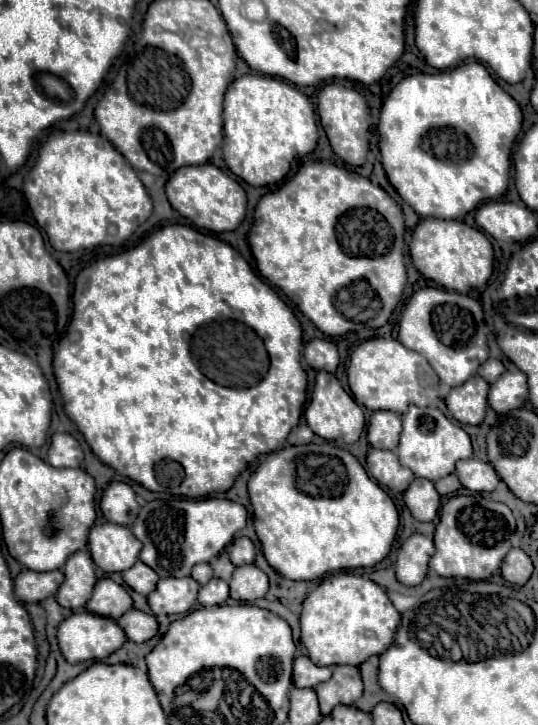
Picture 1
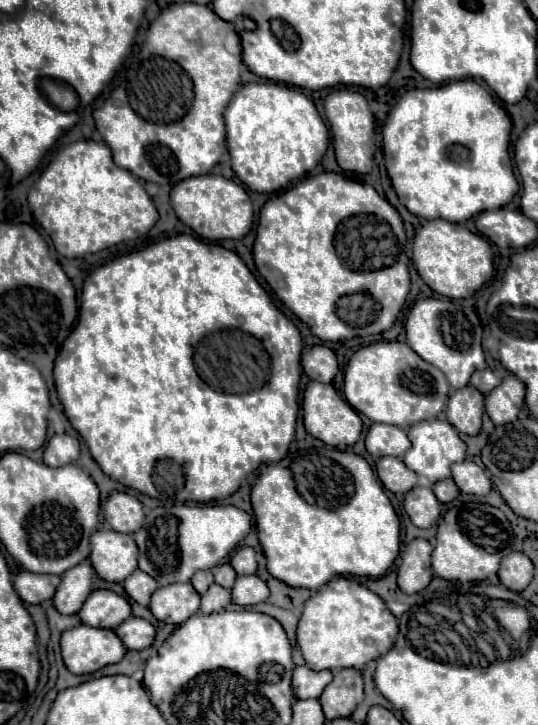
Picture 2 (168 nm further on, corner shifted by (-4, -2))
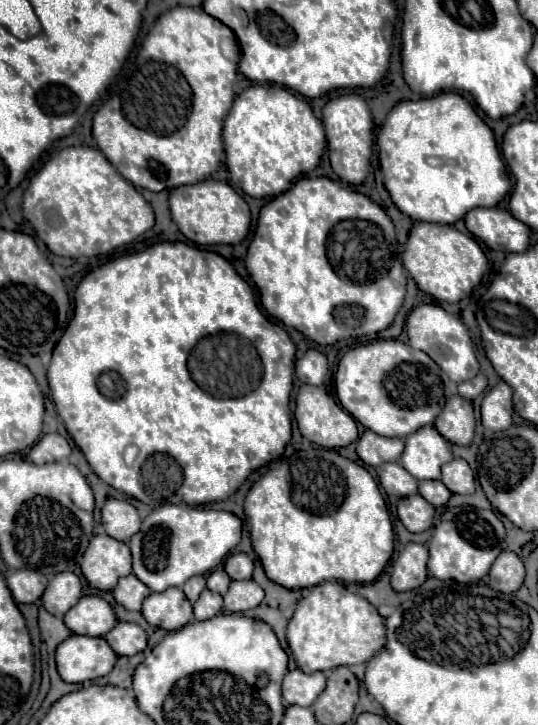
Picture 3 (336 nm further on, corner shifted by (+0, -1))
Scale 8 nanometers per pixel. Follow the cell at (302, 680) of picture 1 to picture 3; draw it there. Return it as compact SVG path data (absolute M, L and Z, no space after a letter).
M293 670L287 672L287 676L283 678L283 700L293 706L311 706L315 702L315 698L325 690L325 674L323 672L313 672L313 674L305 674L303 670Z

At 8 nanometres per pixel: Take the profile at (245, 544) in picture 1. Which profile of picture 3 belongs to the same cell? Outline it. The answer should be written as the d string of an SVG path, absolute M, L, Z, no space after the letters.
M231 554L225 560L225 570L231 580L247 580L253 574L253 562L247 554Z

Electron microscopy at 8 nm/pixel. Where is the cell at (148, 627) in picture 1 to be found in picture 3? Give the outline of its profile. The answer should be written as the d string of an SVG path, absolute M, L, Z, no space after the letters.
M117 622L115 628L105 634L105 640L117 656L133 656L147 646L145 630L133 622Z

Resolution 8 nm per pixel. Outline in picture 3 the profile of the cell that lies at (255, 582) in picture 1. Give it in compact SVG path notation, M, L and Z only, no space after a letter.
M233 580L229 592L225 594L225 610L245 612L263 602L263 588L253 580Z

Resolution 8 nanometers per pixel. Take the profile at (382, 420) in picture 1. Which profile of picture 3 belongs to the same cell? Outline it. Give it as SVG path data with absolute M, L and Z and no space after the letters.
M365 430L363 436L357 440L357 456L367 466L379 466L385 462L397 462L403 446L405 444L399 438L385 438L371 430Z

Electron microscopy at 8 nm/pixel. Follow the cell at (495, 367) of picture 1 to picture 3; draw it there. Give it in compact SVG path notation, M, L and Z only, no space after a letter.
M477 374L475 378L467 380L467 382L459 382L457 384L457 394L461 398L467 398L467 400L475 400L479 394L483 394L483 390L487 388L487 378L483 374Z

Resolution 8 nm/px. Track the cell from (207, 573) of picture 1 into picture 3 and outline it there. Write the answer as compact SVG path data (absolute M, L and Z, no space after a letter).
M195 576L195 578L189 578L183 586L183 592L187 594L187 600L189 602L195 602L199 598L199 594L203 592L205 588L205 576Z

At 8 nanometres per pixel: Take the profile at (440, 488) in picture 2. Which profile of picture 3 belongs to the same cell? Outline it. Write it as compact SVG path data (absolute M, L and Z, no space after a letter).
M423 480L423 482L419 482L419 494L435 508L445 506L447 500L451 498L451 492L447 490L447 486L443 486L441 480Z

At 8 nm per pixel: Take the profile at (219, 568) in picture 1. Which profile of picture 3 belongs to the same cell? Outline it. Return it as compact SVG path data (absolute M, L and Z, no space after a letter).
M219 566L217 570L213 570L213 572L207 576L207 588L209 588L211 592L221 594L221 596L227 592L229 582L231 582L231 578L227 576L227 572L225 572L221 566Z

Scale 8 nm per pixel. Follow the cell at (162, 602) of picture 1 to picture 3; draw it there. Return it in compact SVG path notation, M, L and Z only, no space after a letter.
M179 588L153 592L143 600L141 614L151 626L163 630L179 630L193 620L193 606Z

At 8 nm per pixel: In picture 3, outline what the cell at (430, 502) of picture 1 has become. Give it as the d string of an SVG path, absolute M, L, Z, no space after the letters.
M413 494L399 500L397 514L409 532L425 532L433 524L435 508L421 494Z

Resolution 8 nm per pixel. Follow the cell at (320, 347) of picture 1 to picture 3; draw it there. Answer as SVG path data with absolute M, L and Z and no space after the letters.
M307 350L303 358L295 362L295 376L301 382L321 386L327 374L327 358L317 350Z

